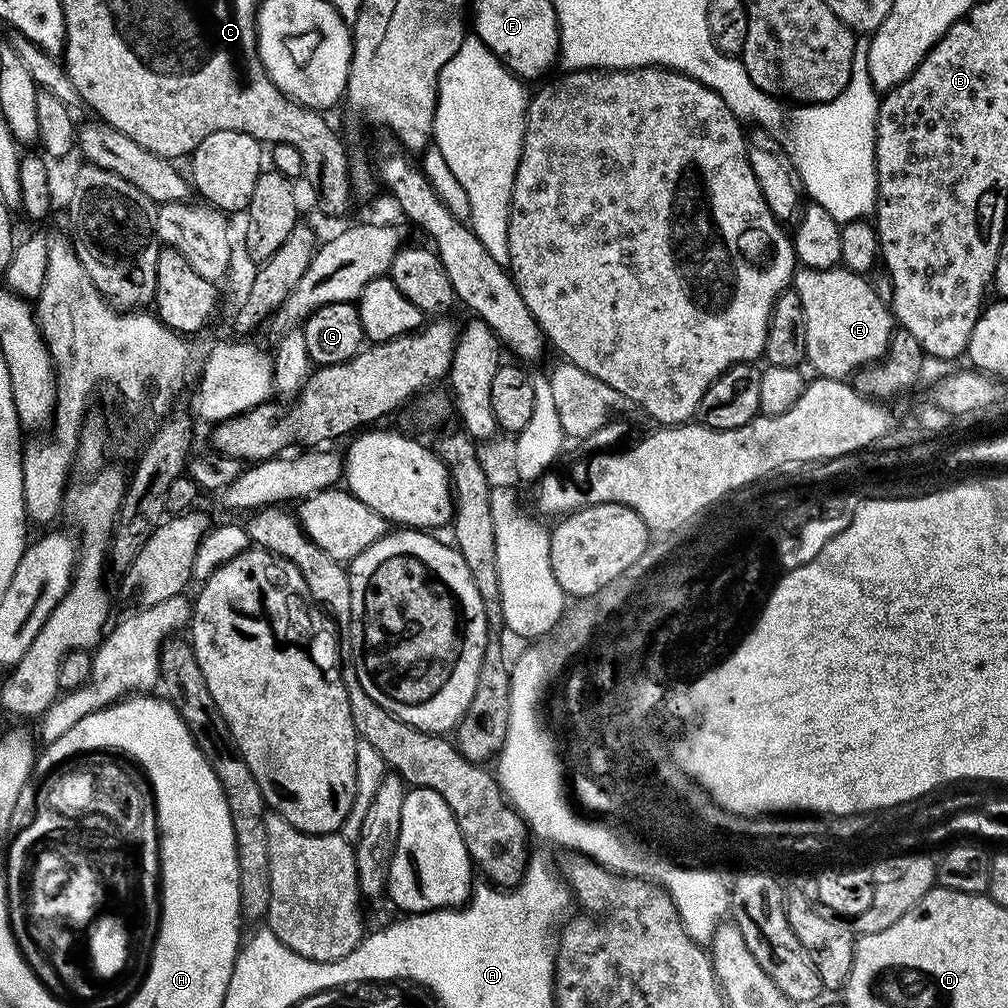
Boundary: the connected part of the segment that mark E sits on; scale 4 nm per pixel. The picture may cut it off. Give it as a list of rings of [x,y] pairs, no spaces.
[[[837,266],[835,268],[827,268],[826,270],[814,270],[813,268],[801,267],[794,276],[794,291],[798,294],[798,298],[802,298],[802,314],[806,314],[806,358],[810,362],[814,362],[818,374],[825,380],[844,380],[851,377],[857,370],[865,365],[875,364],[883,359],[887,354],[887,350],[893,347],[892,341],[892,324],[894,328],[894,317],[889,301],[879,297],[873,288],[873,281],[867,275],[859,272],[852,272],[845,266]]]

